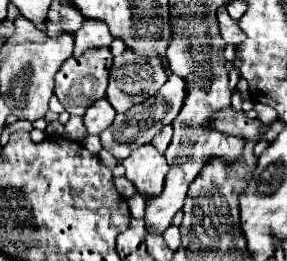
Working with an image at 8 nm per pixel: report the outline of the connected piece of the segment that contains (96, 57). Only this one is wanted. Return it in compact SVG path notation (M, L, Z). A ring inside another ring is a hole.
M109 46L101 48L89 48L85 50L79 58L71 56L69 60L63 62L61 70L55 76L55 94L65 106L69 114L79 114L83 116L85 110L95 102L105 98L105 88L107 88L107 78L109 78L109 68L113 64L113 54Z

